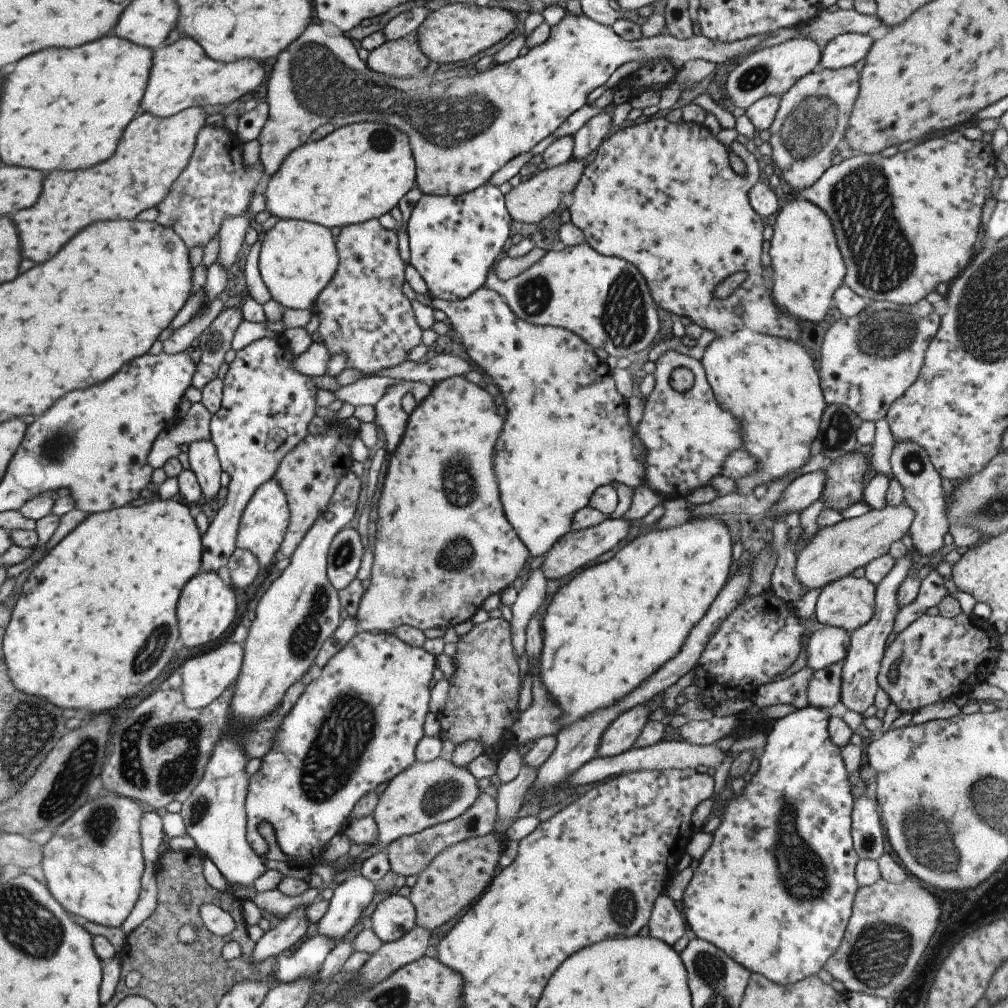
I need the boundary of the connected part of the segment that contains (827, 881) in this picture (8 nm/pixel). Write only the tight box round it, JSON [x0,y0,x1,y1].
[681,704,859,986]

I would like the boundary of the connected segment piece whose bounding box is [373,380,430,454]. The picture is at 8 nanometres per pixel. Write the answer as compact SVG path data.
M404 380L401 383L386 388L383 396L373 406L375 412L373 422L384 433L387 444L386 454L394 451L404 432L408 415L403 412L400 400L407 392L410 392L416 401L419 402L429 394L430 388L423 382Z

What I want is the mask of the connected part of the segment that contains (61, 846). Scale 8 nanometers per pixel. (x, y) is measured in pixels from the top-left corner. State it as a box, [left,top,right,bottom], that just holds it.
[40,792,145,928]

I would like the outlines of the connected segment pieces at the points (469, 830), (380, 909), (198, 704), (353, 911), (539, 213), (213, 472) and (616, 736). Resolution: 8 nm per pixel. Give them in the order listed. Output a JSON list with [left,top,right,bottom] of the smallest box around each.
[[387,794,496,876],[367,895,415,943],[177,640,243,709],[316,872,376,942],[504,158,585,224],[187,441,221,502],[595,701,655,757]]

